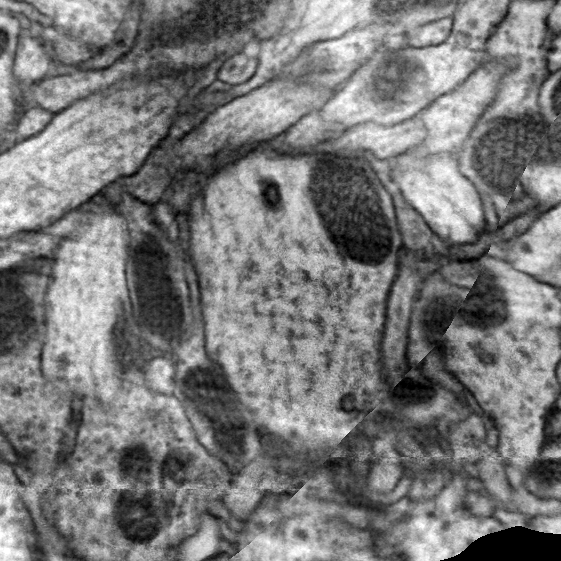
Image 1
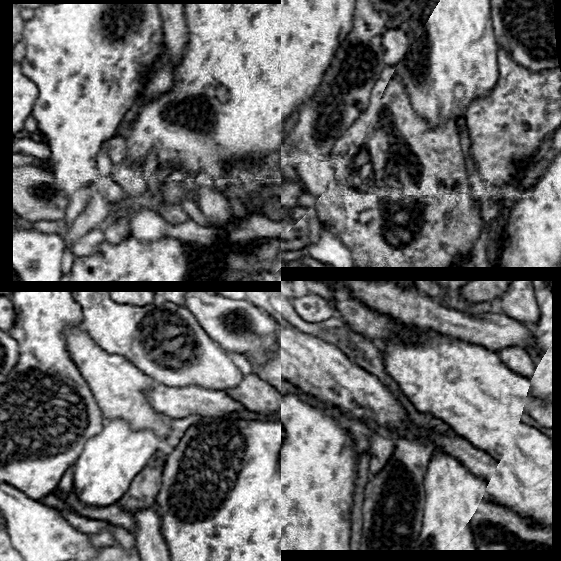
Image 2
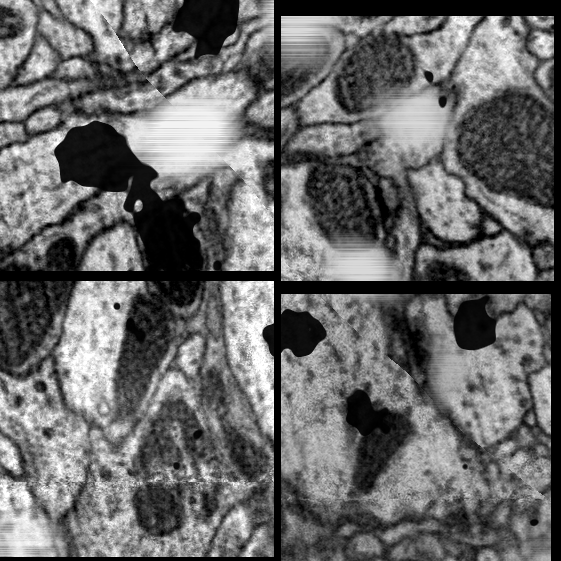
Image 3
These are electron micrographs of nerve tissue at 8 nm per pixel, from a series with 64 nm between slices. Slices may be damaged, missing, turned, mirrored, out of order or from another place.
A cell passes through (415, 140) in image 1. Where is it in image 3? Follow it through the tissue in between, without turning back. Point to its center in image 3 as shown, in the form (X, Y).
(322, 139)

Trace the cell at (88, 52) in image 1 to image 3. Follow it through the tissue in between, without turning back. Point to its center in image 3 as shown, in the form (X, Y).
(68, 41)

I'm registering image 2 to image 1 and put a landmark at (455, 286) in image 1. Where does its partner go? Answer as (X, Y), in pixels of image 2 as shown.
(103, 545)

